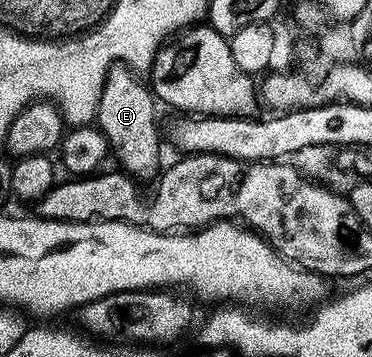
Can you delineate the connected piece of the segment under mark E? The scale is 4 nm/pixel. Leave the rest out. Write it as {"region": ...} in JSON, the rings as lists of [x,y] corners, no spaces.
{"region":[[[113,63],[104,81],[102,96],[98,100],[94,122],[99,130],[104,133],[111,155],[114,158],[116,156],[119,162],[117,165],[134,180],[144,182],[144,180],[150,179],[150,181],[153,181],[159,175],[162,165],[160,166],[160,138],[156,124],[156,106],[158,107],[158,104],[151,87],[145,81],[143,83],[139,78],[141,77],[125,64]]]}

